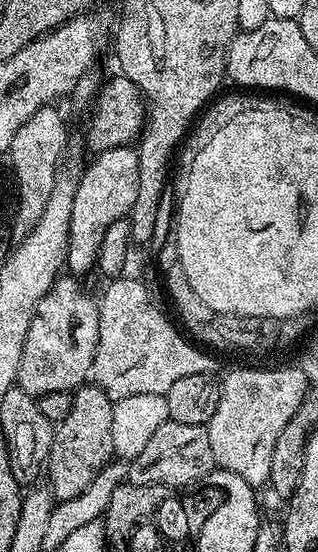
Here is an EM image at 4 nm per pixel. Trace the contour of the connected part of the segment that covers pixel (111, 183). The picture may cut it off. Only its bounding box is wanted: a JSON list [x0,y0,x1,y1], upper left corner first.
[66,144,138,276]

